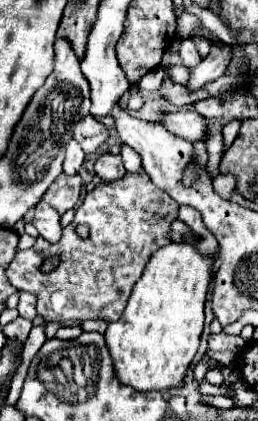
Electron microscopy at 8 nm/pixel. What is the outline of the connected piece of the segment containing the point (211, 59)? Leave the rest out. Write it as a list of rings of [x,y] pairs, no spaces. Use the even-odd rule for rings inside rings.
[[[219,44],[215,48],[211,48],[211,52],[203,58],[203,62],[195,68],[191,68],[191,78],[187,82],[187,86],[191,86],[191,90],[197,90],[199,86],[223,76],[231,64],[231,56],[233,54],[233,46],[231,44]]]

